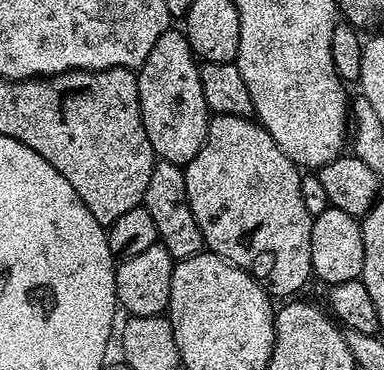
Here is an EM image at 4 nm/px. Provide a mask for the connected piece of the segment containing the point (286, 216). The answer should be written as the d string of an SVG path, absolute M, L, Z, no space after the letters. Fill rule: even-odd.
M214 115L208 125L208 133L200 153L196 153L196 157L192 157L192 161L185 164L184 170L186 173L186 192L192 209L192 217L196 217L196 225L200 225L203 244L213 254L220 256L221 259L228 260L229 263L236 264L241 271L247 271L271 297L277 297L277 295L286 295L282 297L297 296L301 292L298 290L306 282L311 282L314 273L312 269L312 225L314 224L314 216L308 213L308 209L304 206L304 197L300 195L300 181L302 180L300 168L297 163L293 163L286 156L284 149L280 149L280 145L276 145L276 141L272 141L272 137L263 129L261 123L244 115Z

